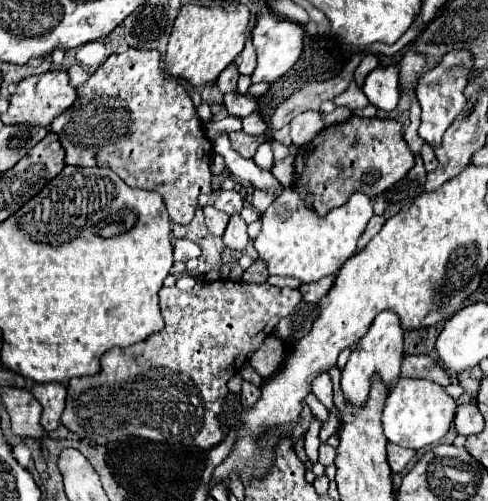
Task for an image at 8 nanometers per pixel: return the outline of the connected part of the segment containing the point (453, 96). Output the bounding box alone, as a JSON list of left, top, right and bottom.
[416,50,472,148]

